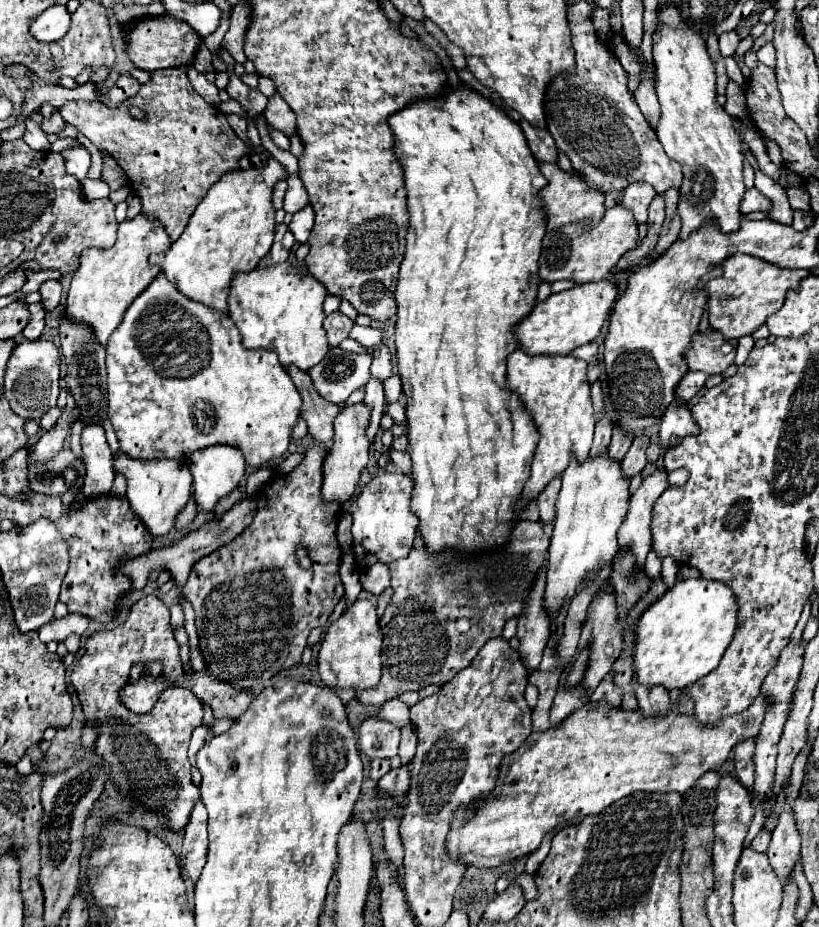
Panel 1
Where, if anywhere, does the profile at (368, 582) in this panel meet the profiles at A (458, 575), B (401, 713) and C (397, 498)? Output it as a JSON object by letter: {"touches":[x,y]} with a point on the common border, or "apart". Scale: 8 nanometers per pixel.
{"A":{"touches":[390,575]},"B":"apart","C":{"touches":[374,563]}}

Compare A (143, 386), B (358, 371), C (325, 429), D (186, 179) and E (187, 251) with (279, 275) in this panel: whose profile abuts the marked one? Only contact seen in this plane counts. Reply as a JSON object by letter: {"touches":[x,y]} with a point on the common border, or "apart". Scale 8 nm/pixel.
{"A":{"touches":[255,349]},"B":{"touches":[320,361]},"C":{"touches":[297,367]},"D":"apart","E":{"touches":[230,286]}}

